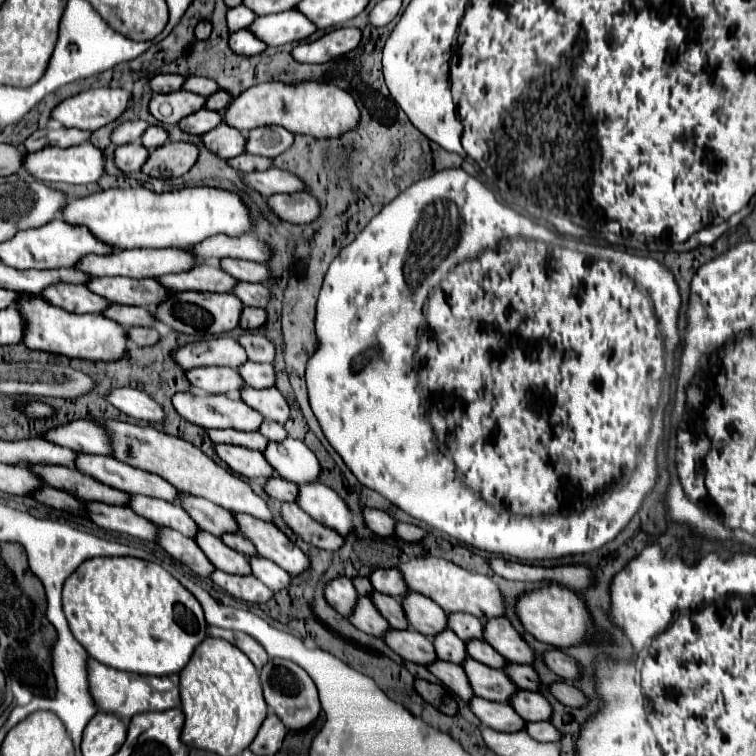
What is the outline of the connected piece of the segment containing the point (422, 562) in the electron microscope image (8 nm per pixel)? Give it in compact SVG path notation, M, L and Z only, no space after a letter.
M418 557L408 563L400 563L398 569L406 575L406 583L410 583L410 591L416 591L432 601L436 601L448 615L450 613L470 613L482 621L488 621L492 617L504 617L504 597L498 589L498 585L486 577L470 573L446 559L438 557Z

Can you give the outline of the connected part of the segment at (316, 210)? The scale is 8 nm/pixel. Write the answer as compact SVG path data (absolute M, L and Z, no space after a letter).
M280 193L268 199L272 211L290 223L312 223L320 217L320 203L312 193Z

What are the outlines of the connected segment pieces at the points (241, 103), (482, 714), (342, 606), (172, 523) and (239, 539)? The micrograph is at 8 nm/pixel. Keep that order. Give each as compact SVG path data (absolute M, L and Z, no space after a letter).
M268 81L250 87L238 95L224 111L224 123L248 133L264 125L280 125L292 135L312 135L316 139L340 139L344 133L354 131L360 123L360 109L350 91L324 81L298 81L280 83Z
M474 697L470 701L470 709L484 725L488 725L494 731L516 733L516 731L526 729L526 721L508 703L500 705L494 701L486 701L482 697Z
M338 577L326 585L326 599L328 603L344 617L350 617L356 609L358 593L354 589L352 579L348 577Z
M144 495L134 497L134 503L130 503L134 511L138 511L142 517L150 519L158 527L170 527L174 531L180 531L186 537L192 537L200 533L200 527L194 523L194 519L180 507L180 505L168 505L160 499L146 499Z
M238 533L238 535L222 535L222 541L224 541L228 547L232 547L234 551L244 553L246 557L248 557L248 555L250 555L250 557L258 557L258 551L256 551L254 543L252 543L250 539L246 539L242 533Z

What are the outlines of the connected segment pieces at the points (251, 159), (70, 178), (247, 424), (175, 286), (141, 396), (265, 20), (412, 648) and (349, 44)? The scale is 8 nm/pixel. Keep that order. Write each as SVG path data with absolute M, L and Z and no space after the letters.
M244 153L240 157L234 157L232 161L228 161L232 167L240 169L242 173L252 173L252 171L266 171L272 167L272 159L270 157L258 157L258 155L250 155Z
M92 143L74 147L46 147L28 153L24 167L40 181L62 181L72 185L94 183L104 175L104 151Z
M178 393L172 399L176 411L204 427L204 429L236 429L236 431L258 431L264 417L248 407L240 397L230 395L208 395L196 397L192 393Z
M202 263L186 273L164 275L158 279L164 287L172 287L172 291L210 291L210 293L232 293L238 285L238 279L228 275L216 265Z
M122 387L122 389L110 391L108 401L116 409L126 413L128 417L140 419L146 423L162 423L166 417L164 409L148 393L132 389L132 387Z
M292 9L286 13L258 17L250 25L250 31L254 31L254 35L258 35L258 39L262 39L266 45L274 47L308 39L312 33L318 31L318 27L310 23L304 13Z
M392 629L386 633L384 641L392 651L396 651L406 661L412 661L418 665L430 665L438 659L432 639L426 639L426 635L422 635L418 631Z
M356 27L334 29L312 43L298 45L292 51L292 55L294 55L294 59L298 59L302 63L326 63L334 57L340 57L340 55L356 49L360 41L362 41L362 31Z

